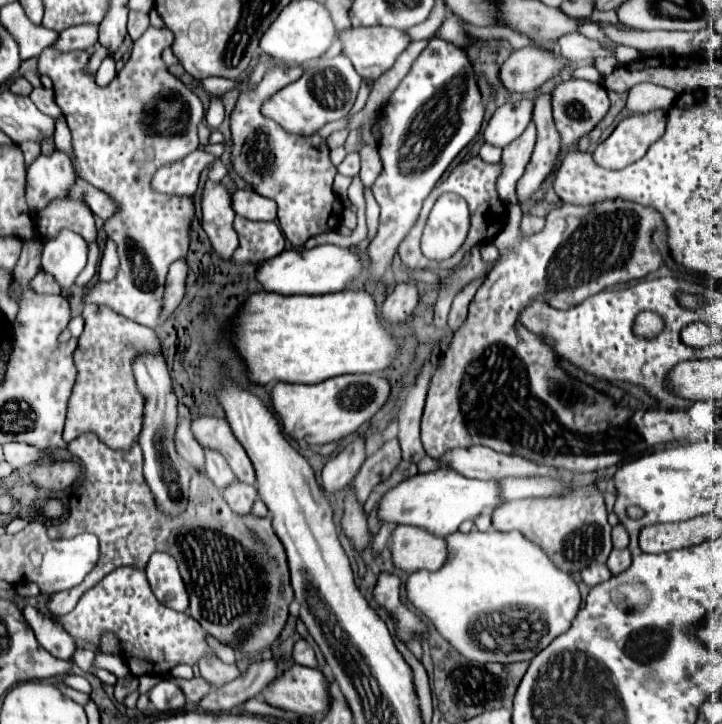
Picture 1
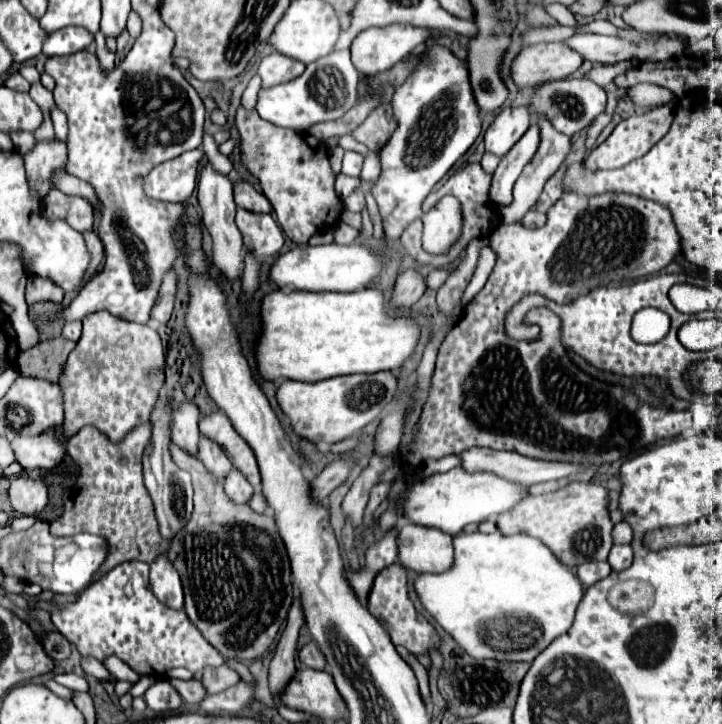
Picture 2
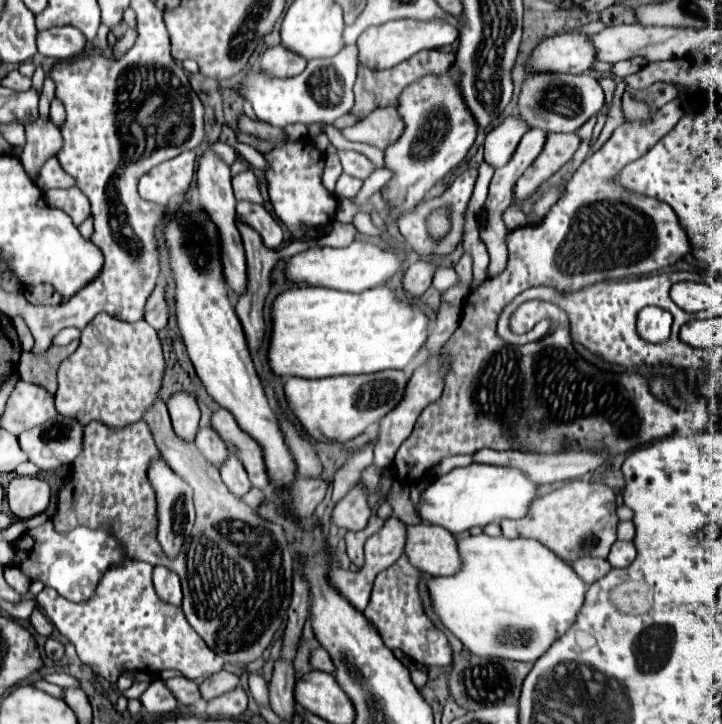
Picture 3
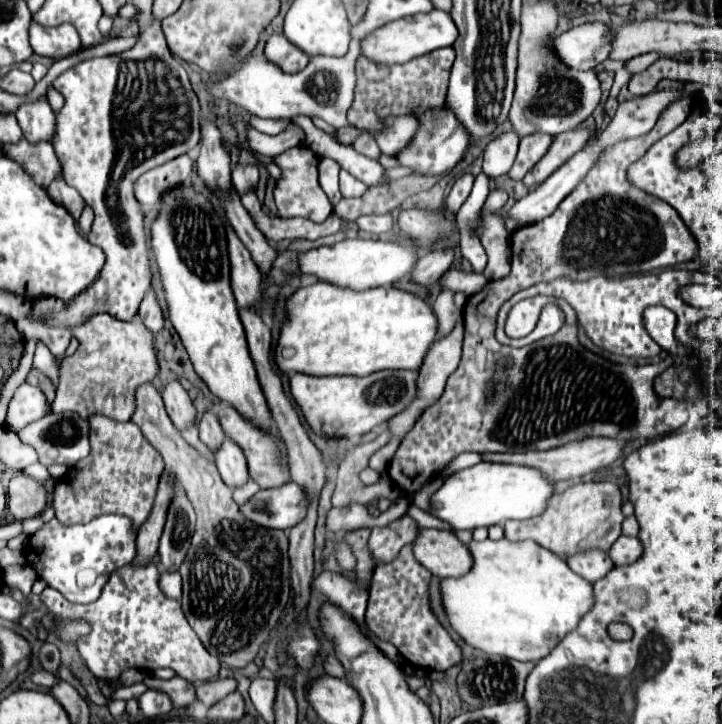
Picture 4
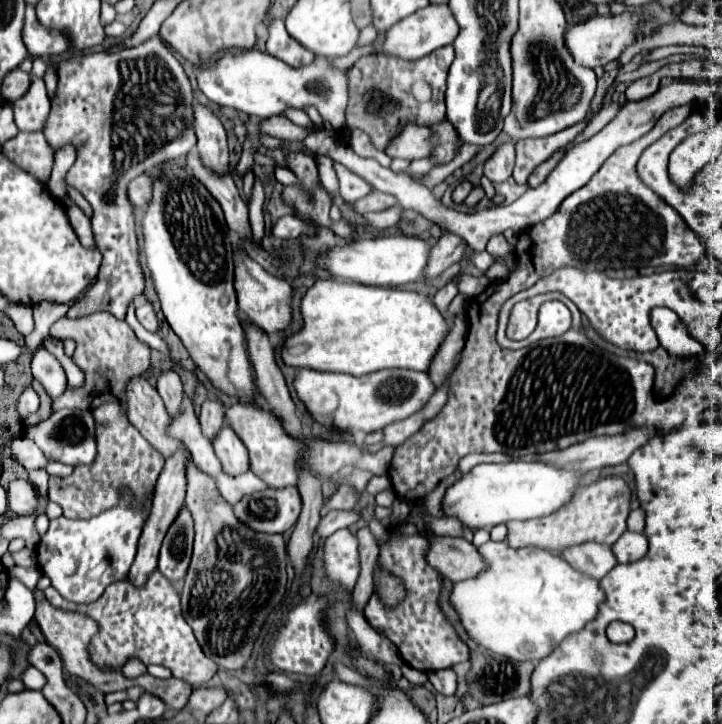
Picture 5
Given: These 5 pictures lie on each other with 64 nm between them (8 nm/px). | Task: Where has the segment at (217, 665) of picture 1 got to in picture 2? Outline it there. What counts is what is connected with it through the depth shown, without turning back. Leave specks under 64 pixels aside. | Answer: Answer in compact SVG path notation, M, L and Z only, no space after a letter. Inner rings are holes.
M222 664L220 668L206 668L202 674L202 684L206 688L206 694L218 694L238 682L240 682L240 676L236 674L236 670L228 668L226 664Z

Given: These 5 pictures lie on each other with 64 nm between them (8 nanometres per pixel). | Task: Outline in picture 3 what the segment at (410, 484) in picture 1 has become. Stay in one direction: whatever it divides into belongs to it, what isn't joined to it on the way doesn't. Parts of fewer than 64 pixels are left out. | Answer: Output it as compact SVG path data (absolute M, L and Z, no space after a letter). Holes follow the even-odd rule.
M470 464L466 468L454 468L450 474L434 480L418 504L422 522L444 526L452 534L460 534L474 526L486 526L504 518L520 518L532 506L538 496L538 484L532 484L524 472L504 466Z

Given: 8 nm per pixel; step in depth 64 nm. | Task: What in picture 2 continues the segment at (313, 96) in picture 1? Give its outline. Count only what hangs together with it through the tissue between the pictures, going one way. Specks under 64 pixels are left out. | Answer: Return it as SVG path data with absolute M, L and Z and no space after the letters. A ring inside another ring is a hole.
M338 50L330 56L324 56L316 62L310 62L302 76L296 80L276 84L272 88L260 88L256 112L260 118L292 128L292 130L308 130L312 124L336 120L346 114L356 104L356 84L358 84L358 70L350 60L350 50Z

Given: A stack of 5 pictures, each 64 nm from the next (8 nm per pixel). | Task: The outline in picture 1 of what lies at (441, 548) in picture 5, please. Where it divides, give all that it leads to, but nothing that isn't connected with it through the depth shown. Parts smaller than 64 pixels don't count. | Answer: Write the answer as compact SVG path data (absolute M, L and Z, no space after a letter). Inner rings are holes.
M398 526L392 534L390 552L394 566L406 572L440 570L448 560L446 540L418 526Z

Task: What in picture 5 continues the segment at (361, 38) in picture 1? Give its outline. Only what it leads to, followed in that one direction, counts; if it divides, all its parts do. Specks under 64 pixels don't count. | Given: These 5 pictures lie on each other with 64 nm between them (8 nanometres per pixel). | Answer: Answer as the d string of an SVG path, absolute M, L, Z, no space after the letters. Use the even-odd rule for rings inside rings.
M430 4L428 8L422 8L414 14L410 14L408 18L400 20L398 24L394 24L394 28L390 28L386 32L386 42L380 48L380 52L400 56L404 60L416 60L416 58L430 54L436 48L452 44L456 36L458 36L458 24L456 24L448 4Z

